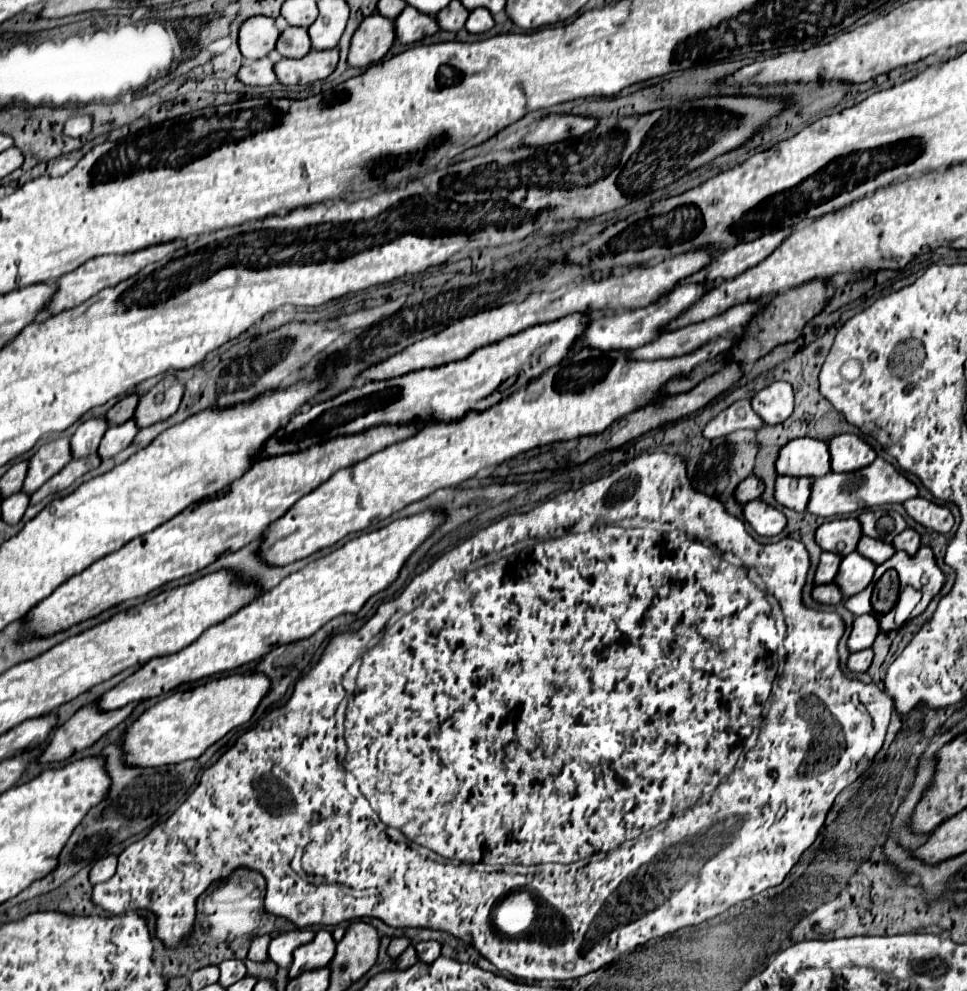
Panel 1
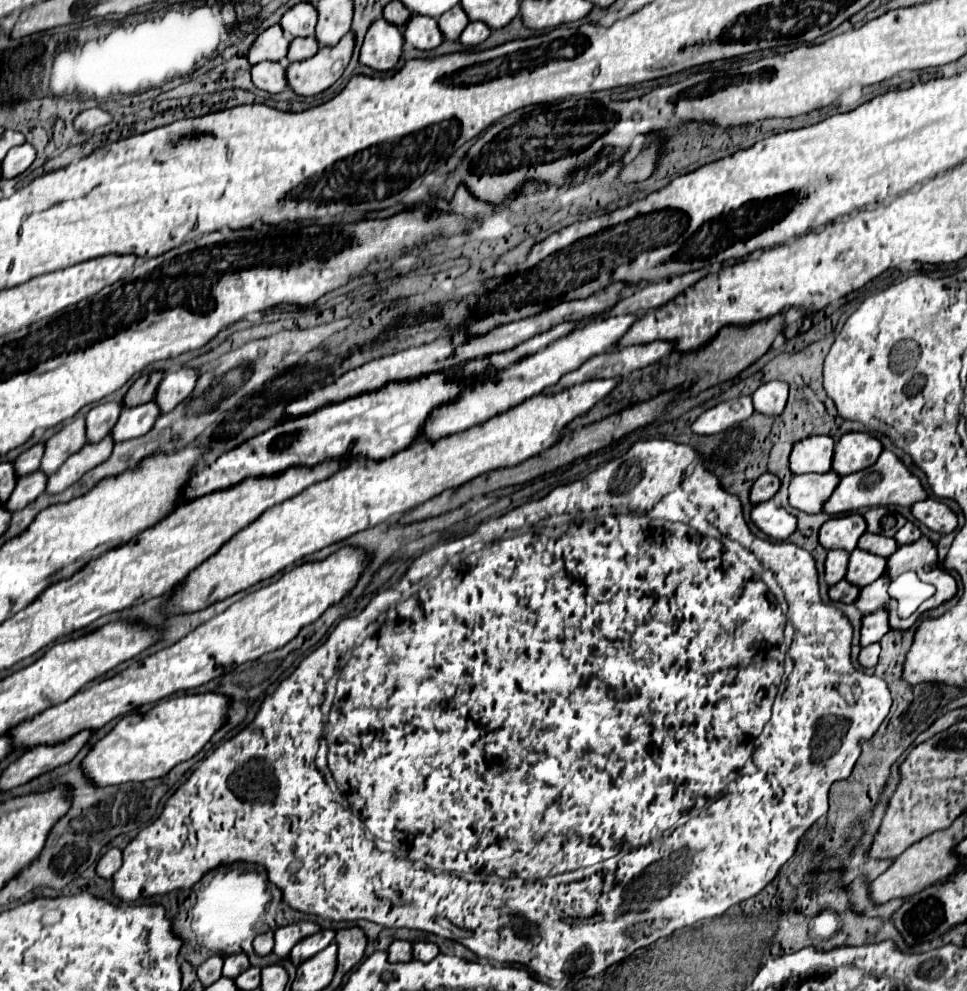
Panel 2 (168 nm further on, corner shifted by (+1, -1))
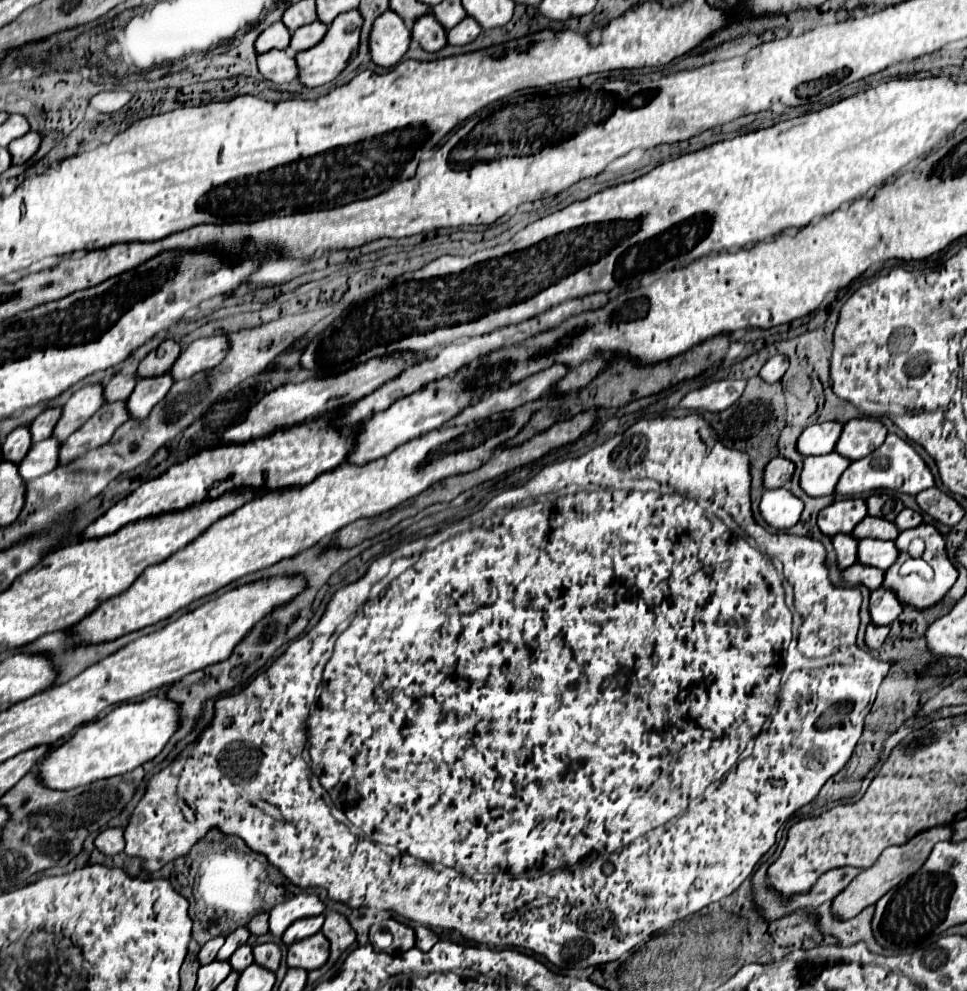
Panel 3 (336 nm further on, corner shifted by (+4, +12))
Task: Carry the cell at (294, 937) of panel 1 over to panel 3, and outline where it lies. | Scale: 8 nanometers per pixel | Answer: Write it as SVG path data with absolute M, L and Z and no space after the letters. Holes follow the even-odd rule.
M299 893L283 903L277 903L269 911L269 931L277 937L285 933L285 929L303 917L313 917L321 915L325 911L325 903L319 899L317 893Z

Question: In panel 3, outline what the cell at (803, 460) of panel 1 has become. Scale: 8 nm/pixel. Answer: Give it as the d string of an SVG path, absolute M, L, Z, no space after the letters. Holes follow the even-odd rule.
M817 423L807 427L797 443L799 453L803 455L827 455L835 449L835 443L841 435L843 423Z

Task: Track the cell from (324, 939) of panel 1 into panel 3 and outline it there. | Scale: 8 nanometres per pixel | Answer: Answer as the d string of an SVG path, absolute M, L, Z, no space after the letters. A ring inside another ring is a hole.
M317 915L317 917L307 917L307 919L299 919L295 921L285 933L283 933L283 943L285 945L291 945L295 941L301 941L305 937L311 937L315 935L317 931L321 931L321 925L323 925L323 915Z

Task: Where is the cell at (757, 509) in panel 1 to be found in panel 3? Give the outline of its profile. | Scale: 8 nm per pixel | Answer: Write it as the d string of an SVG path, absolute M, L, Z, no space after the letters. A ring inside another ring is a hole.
M769 489L761 499L761 515L775 529L791 529L803 511L803 501L787 489Z

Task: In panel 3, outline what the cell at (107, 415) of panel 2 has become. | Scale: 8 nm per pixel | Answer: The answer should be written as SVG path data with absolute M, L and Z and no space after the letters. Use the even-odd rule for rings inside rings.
M117 373L109 383L105 383L105 401L113 403L119 399L127 399L137 385L137 375Z

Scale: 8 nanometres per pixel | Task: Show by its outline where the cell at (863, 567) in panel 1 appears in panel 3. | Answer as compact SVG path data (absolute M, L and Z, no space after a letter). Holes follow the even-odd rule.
M863 539L859 541L859 561L863 565L889 569L897 561L899 549L893 541L875 541L875 539Z

